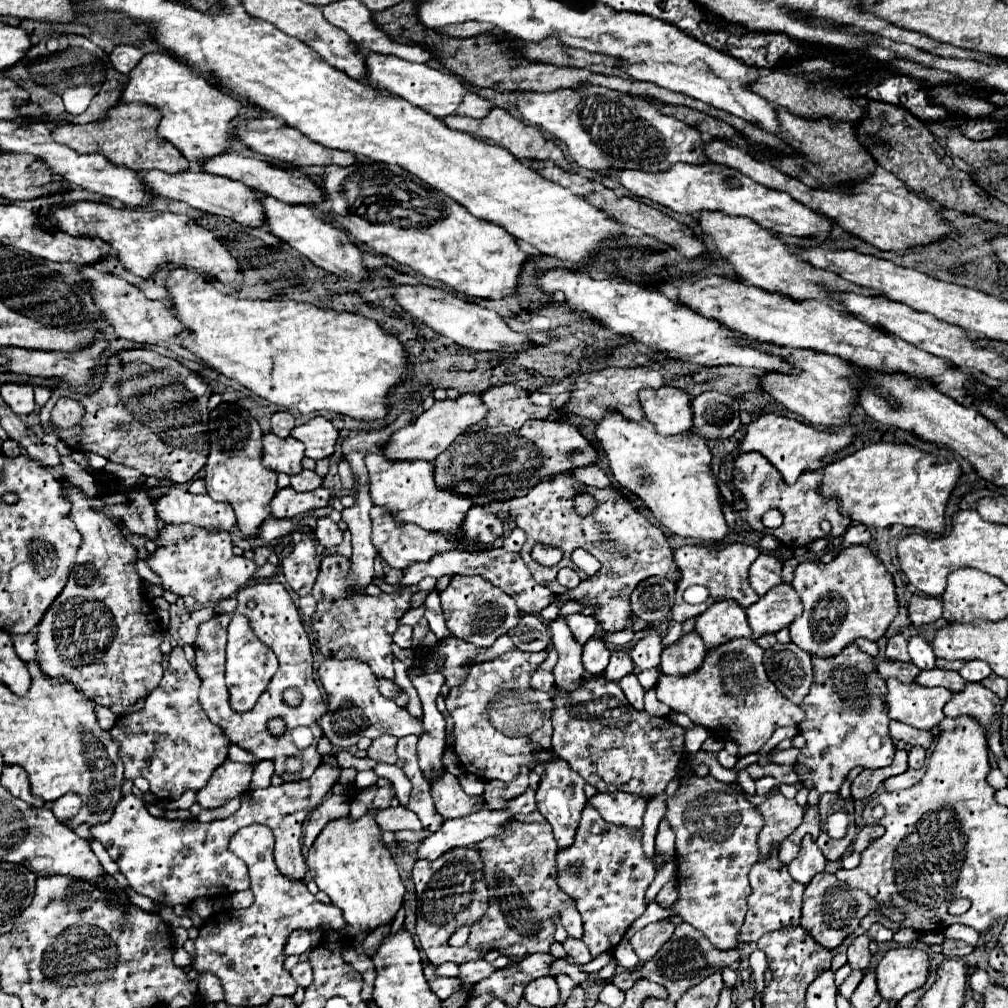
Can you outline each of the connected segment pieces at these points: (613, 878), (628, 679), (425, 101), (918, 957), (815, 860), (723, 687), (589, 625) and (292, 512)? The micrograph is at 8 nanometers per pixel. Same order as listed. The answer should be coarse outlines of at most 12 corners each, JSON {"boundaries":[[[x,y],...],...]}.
{"boundaries":[[[592,808],[556,854],[582,942],[612,952],[646,910],[642,830]],[[634,674],[622,676],[620,686],[634,708],[644,708],[644,688]],[[368,52],[366,78],[436,118],[492,108],[454,74]],[[892,948],[876,968],[878,992],[898,1002],[928,976],[928,954]],[[810,836],[800,842],[798,856],[788,864],[794,880],[808,884],[824,870],[826,858]],[[752,638],[710,648],[698,670],[664,674],[658,700],[758,752],[798,726]],[[594,616],[566,618],[574,638],[584,644],[598,628]],[[282,488],[270,508],[274,518],[324,508],[330,490]]]}

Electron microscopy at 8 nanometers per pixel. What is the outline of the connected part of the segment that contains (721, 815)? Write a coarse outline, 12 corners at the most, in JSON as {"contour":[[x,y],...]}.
{"contour":[[712,776],[668,798],[678,900],[738,946],[762,816]]}

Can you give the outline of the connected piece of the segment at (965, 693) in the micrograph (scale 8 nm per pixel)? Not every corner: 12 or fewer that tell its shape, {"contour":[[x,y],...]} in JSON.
{"contour":[[980,682],[952,694],[944,714],[968,714],[986,730],[1000,698]]}

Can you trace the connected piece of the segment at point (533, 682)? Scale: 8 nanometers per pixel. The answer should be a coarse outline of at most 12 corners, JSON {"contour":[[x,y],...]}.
{"contour":[[536,670],[530,678],[534,690],[550,692],[554,676]]}

